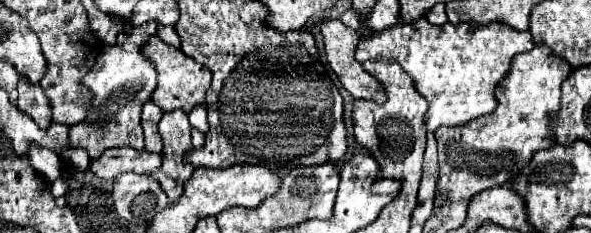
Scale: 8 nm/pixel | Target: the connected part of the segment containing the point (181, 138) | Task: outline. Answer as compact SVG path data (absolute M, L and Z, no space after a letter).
M183 110L165 112L159 122L159 132L163 136L163 160L159 172L153 172L151 176L157 178L169 200L177 202L181 198L183 182L195 170L189 168L189 164L185 164L185 152L193 148L191 124L187 120L187 114Z

